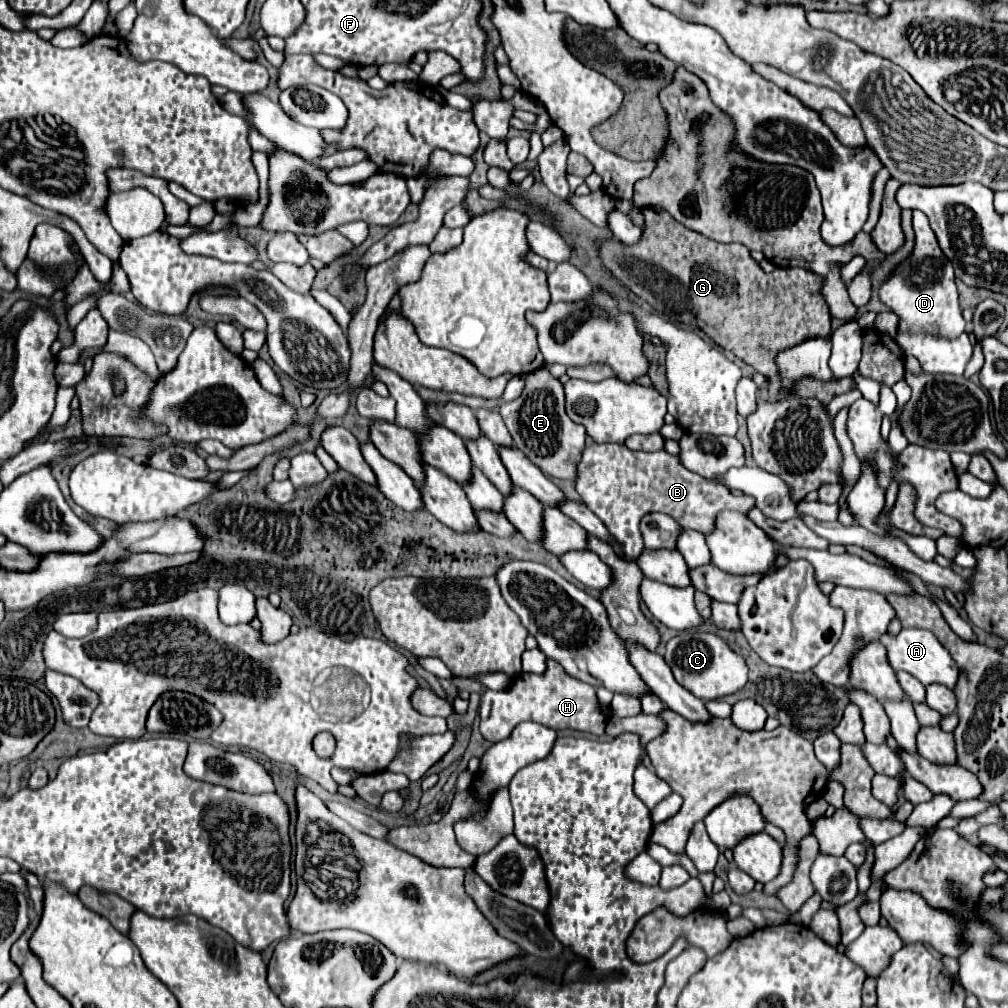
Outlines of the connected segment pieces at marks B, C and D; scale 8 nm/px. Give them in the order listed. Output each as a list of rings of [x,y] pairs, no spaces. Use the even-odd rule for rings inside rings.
[[[592,444],[584,450],[578,464],[576,490],[582,502],[606,524],[610,534],[624,546],[628,558],[636,558],[644,550],[638,524],[642,516],[650,512],[662,512],[672,516],[682,528],[692,528],[702,534],[712,532],[716,516],[722,510],[736,510],[748,514],[754,508],[754,500],[748,494],[732,494],[732,490],[720,482],[720,478],[704,478],[696,472],[688,472],[680,460],[666,450],[660,452],[632,452],[626,444]]]
[[[684,630],[666,644],[664,652],[666,664],[672,668],[676,682],[702,700],[718,700],[730,694],[736,694],[748,682],[748,668],[728,644],[710,632],[692,632]]]
[[[916,210],[912,216],[916,232],[916,248],[912,256],[896,268],[892,278],[882,284],[880,300],[900,316],[900,330],[912,332],[940,332],[946,338],[954,338],[966,330],[962,310],[958,306],[958,292],[954,284],[954,268],[936,244],[936,236],[928,224],[924,212]]]

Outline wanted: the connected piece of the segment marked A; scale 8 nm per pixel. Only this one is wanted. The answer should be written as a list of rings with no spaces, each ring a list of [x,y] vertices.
[[[902,628],[902,632],[892,638],[884,634],[880,642],[888,650],[888,660],[894,670],[904,670],[910,672],[914,678],[918,678],[924,686],[928,684],[944,684],[946,688],[954,690],[956,680],[960,676],[960,670],[956,668],[956,662],[952,662],[950,652],[936,640],[936,636],[928,630],[918,630],[918,628]]]

